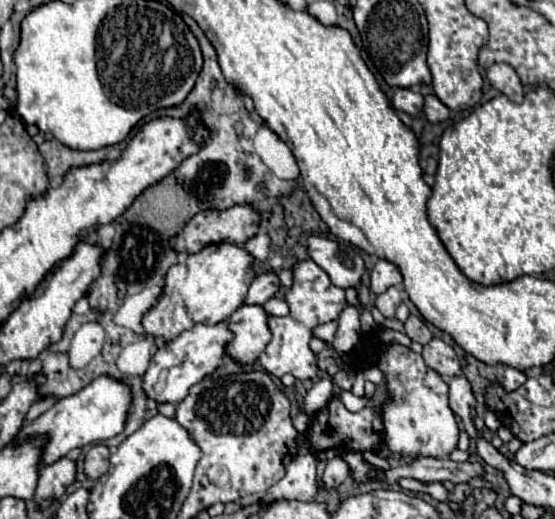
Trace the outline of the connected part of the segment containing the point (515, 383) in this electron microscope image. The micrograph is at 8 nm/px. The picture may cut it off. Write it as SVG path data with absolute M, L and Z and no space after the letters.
M504 367L504 375L500 377L500 385L504 391L516 391L526 383L526 375L514 367Z

